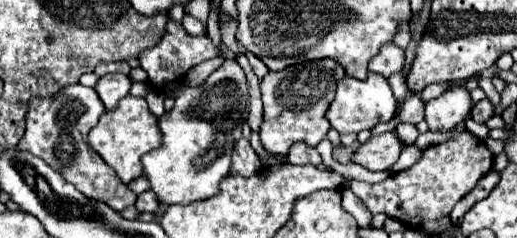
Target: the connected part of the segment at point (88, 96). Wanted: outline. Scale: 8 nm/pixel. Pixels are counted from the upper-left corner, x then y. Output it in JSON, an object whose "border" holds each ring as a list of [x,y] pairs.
{"border":[[[79,83],[61,89],[53,97],[29,99],[25,117],[27,129],[17,147],[41,157],[45,163],[49,163],[49,167],[61,171],[61,175],[65,175],[65,179],[69,179],[85,197],[103,201],[115,211],[123,211],[125,207],[135,204],[137,196],[127,185],[123,185],[115,171],[87,143],[87,133],[97,125],[103,113],[105,105],[97,93]]]}

